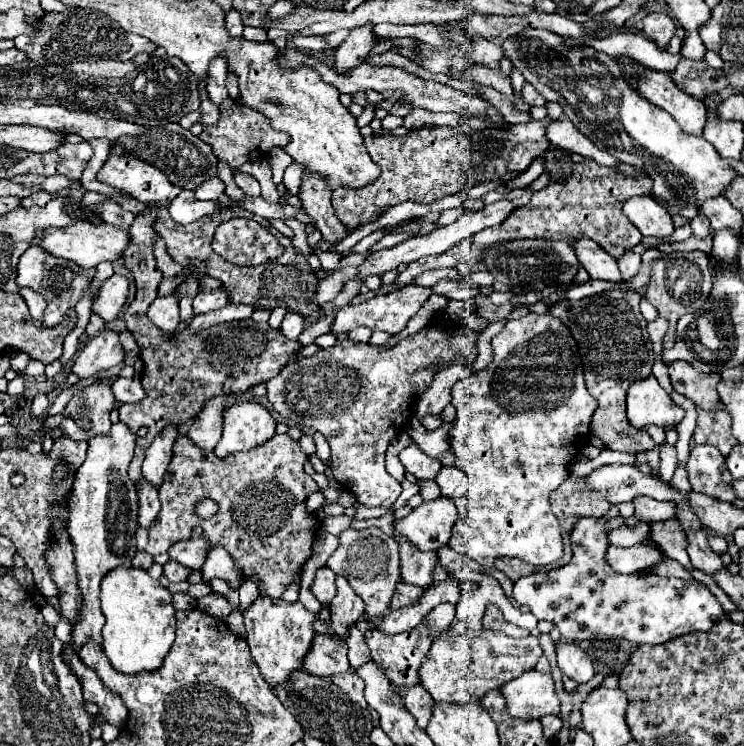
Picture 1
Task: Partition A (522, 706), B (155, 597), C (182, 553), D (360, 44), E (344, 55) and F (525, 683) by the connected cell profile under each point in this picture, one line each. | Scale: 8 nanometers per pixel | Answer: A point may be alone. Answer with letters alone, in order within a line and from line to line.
A F
B
C
D E

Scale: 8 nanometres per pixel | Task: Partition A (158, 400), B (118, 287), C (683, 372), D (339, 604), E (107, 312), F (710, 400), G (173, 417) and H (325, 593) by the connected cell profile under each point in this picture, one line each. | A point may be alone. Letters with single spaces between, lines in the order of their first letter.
A G
B E
C F
D
H

